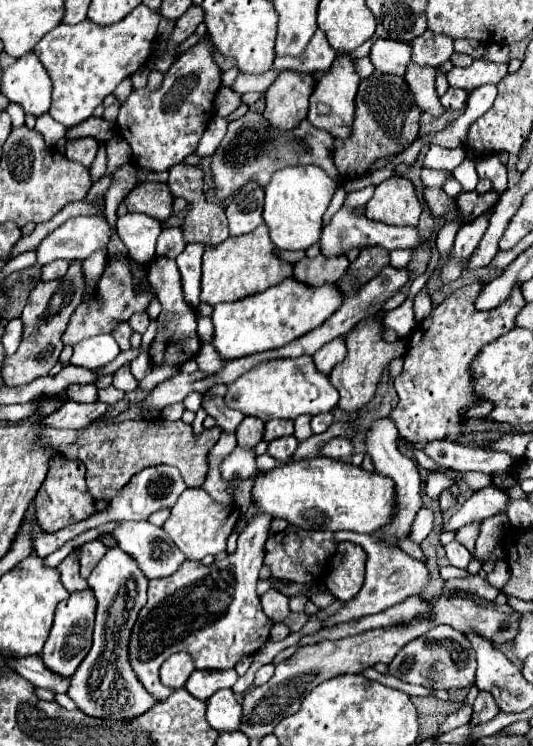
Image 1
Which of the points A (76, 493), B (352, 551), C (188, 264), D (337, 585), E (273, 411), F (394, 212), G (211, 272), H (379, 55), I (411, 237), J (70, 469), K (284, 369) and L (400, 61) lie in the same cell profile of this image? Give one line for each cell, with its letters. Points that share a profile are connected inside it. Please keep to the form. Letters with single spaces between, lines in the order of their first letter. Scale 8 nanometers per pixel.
A J
B D
C
E K
F
G
H L
I

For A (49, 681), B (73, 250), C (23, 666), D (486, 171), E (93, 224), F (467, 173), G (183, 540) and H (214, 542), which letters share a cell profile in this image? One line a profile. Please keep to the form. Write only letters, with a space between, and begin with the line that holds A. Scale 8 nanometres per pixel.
A C
B E
D
F
G H

